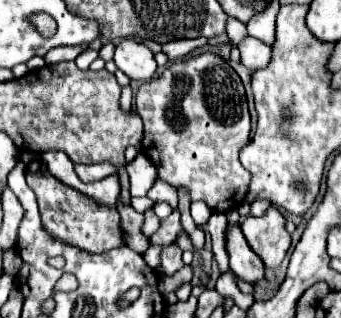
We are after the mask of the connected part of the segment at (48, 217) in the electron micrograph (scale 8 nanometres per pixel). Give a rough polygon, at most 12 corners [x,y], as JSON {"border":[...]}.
{"border":[[26,166],[44,228],[92,254],[122,246],[120,214]]}

